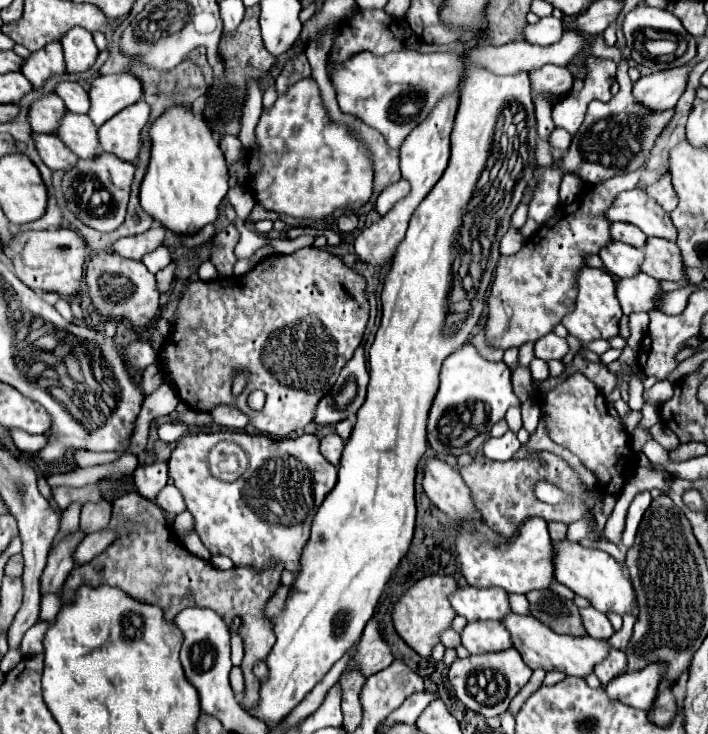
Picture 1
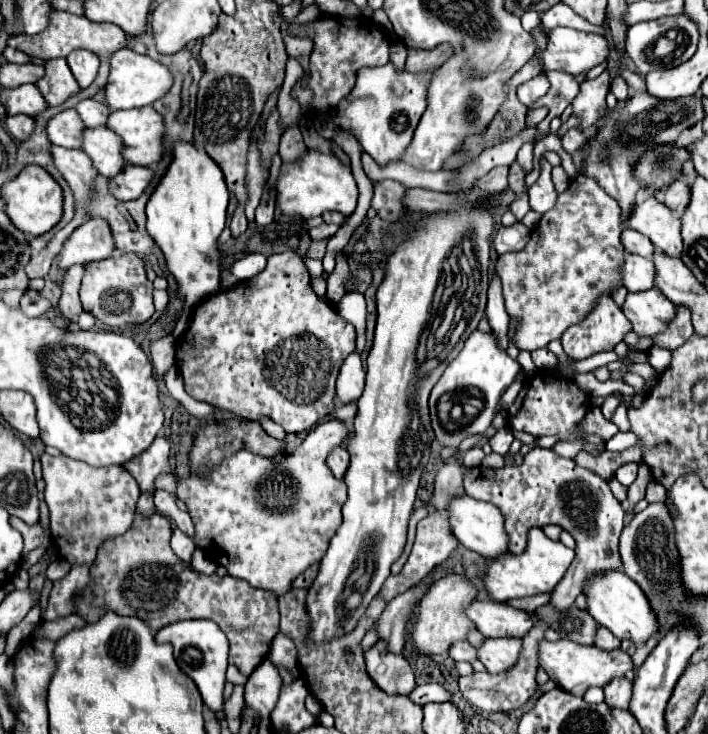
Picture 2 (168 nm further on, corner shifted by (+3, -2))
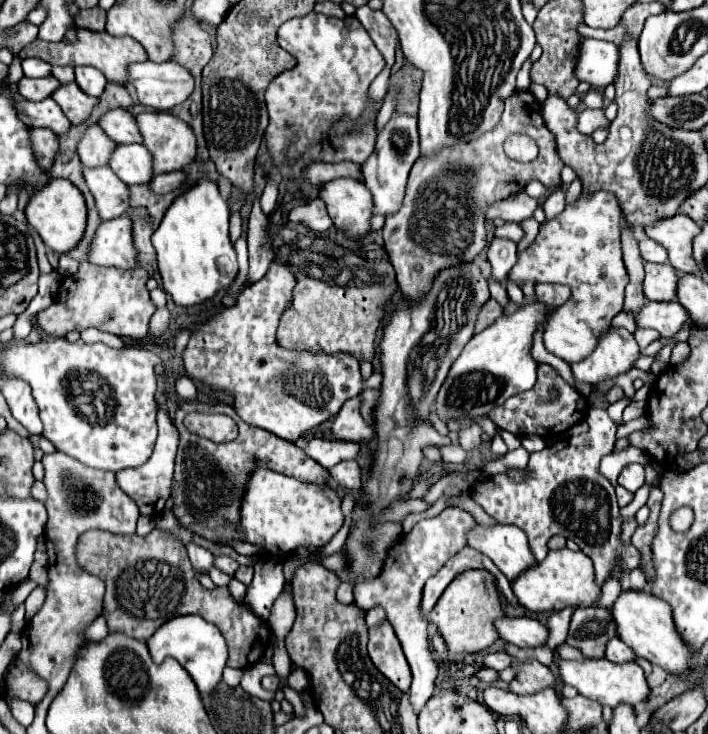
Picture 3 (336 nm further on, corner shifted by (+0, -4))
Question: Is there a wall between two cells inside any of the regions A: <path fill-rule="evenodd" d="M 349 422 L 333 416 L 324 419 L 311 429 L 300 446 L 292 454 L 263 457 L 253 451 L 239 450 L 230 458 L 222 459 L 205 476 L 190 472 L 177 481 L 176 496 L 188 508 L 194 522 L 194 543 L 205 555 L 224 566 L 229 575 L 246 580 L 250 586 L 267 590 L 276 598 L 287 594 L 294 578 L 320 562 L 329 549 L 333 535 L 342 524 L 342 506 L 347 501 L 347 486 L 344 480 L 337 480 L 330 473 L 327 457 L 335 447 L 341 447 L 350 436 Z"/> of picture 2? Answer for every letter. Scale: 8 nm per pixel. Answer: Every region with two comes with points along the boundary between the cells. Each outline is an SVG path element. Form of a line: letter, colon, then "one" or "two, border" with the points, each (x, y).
A: one

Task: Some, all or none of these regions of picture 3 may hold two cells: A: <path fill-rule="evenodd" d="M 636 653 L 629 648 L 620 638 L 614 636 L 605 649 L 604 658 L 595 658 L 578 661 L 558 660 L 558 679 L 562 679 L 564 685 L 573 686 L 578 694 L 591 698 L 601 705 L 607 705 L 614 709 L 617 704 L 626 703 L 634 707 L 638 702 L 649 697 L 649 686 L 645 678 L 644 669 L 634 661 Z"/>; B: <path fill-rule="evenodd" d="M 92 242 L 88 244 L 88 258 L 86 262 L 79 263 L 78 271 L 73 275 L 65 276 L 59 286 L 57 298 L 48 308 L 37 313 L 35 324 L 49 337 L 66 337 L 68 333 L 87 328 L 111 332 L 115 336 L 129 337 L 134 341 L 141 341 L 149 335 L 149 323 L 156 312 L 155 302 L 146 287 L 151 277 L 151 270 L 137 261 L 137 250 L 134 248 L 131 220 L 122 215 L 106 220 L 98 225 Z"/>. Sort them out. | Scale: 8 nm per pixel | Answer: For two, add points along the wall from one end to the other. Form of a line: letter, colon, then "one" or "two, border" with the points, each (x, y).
A: two, border (604, 657), (614, 662), (633, 661)
B: two, border (86, 261), (98, 265), (127, 268), (134, 265), (137, 261)

